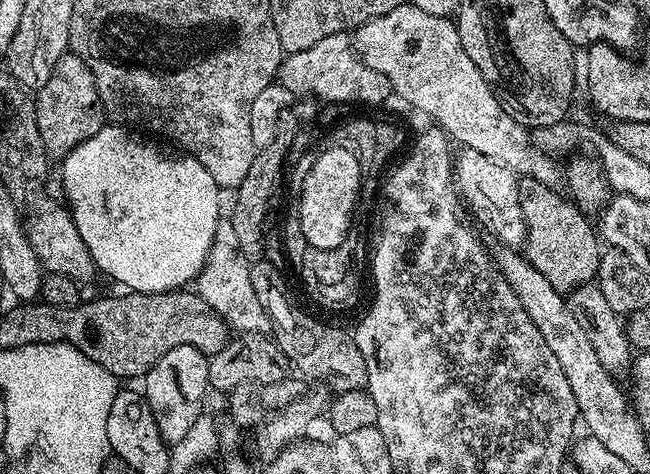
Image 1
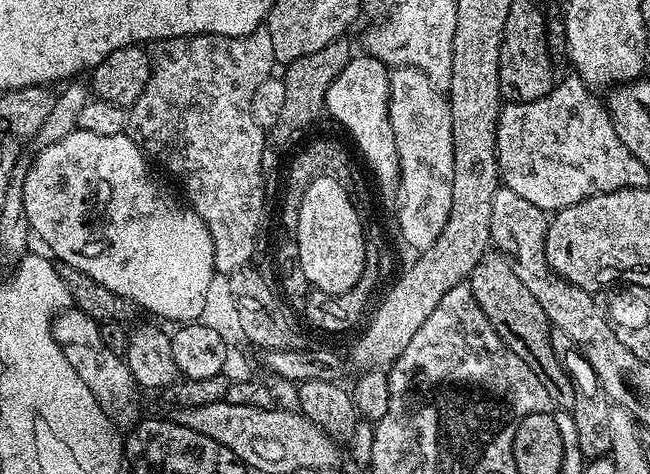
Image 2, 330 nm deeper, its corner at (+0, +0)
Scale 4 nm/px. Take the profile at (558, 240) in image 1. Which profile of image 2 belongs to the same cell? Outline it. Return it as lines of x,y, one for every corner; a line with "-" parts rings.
499,250
485,252
478,266
474,266
470,287
482,314
486,314
504,345
518,354
518,358
522,358
522,362
526,362
526,366
530,366
534,374
538,374
542,386
546,386
546,394
554,398
558,406
571,410
576,404
578,388
572,385
572,380
568,377
571,376
569,369
564,367
561,357
552,349
553,329
542,306
538,306
534,294
530,294
530,290
526,290
526,286
518,282
512,261

